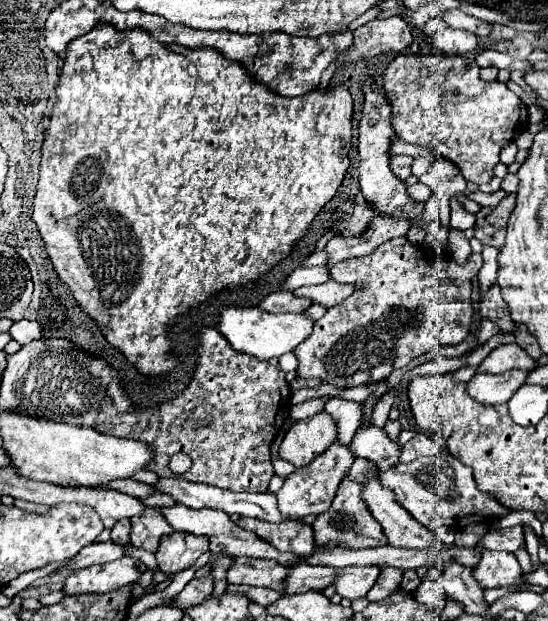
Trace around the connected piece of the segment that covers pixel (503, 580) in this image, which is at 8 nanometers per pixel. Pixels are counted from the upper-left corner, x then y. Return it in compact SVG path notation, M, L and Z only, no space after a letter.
M483 553L481 565L473 569L473 577L481 589L523 585L523 569L513 553Z

